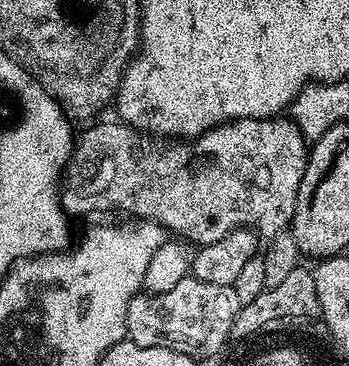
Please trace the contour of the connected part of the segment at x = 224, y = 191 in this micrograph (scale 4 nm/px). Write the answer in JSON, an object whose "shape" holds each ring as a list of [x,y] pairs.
{"shape":[[[293,119],[232,120],[202,136],[181,142],[150,142],[154,144],[142,144],[143,137],[130,125],[113,123],[91,123],[86,126],[91,128],[80,132],[74,143],[74,155],[60,181],[60,199],[67,217],[86,216],[89,212],[127,212],[134,216],[130,218],[153,221],[194,246],[220,242],[224,234],[237,228],[252,228],[262,238],[289,229],[308,155],[307,137]]]}

